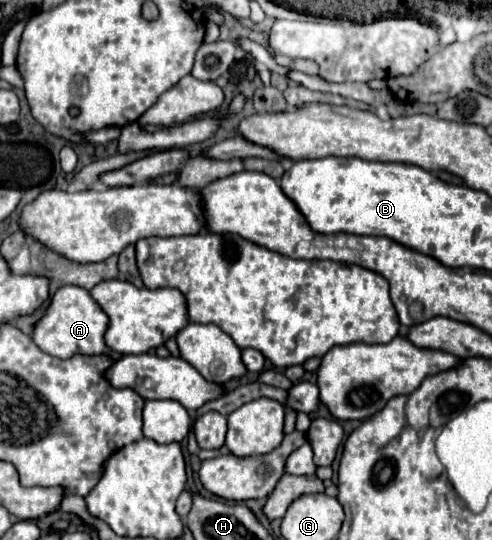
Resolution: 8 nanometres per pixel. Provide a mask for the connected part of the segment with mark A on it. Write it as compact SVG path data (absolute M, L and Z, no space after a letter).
M64 285L56 291L52 297L46 315L36 323L32 339L34 343L48 355L58 359L70 359L76 353L82 355L108 355L116 359L116 353L108 349L104 341L104 333L108 329L110 321L108 315L102 311L102 307L92 299L88 291L76 285Z

